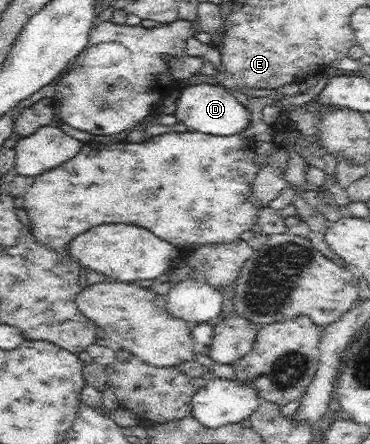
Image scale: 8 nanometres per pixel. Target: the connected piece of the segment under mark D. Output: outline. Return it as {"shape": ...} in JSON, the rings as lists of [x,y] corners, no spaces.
{"shape":[[[194,84],[181,89],[174,116],[185,124],[189,131],[217,136],[243,133],[250,126],[248,108],[234,98],[224,86],[218,84]]]}

